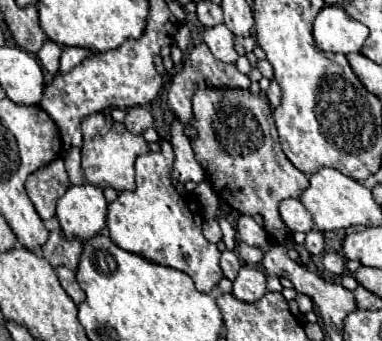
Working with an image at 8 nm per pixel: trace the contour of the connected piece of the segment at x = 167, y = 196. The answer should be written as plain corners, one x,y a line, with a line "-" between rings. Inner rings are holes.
159,139
157,143
161,147
159,151
147,151
135,161
135,191
121,191
119,197
113,203
109,203
109,237
125,251
143,255
153,263
187,273
193,279
197,291
211,293
211,289
223,277
219,267
221,253
217,245
209,243
203,237
203,215
199,211
195,195
187,193
185,187
173,179
175,153
171,143
165,139
-
185,263
189,263
189,269
185,269

